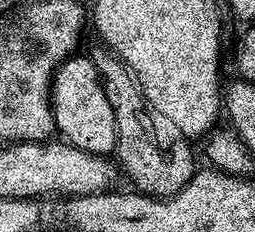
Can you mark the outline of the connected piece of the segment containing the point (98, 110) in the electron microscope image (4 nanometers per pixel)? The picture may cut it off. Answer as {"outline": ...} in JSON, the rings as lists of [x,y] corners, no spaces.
{"outline":[[[69,56],[67,61],[60,64],[52,79],[52,118],[56,121],[59,136],[70,145],[76,145],[82,151],[97,155],[108,155],[116,147],[116,124],[114,111],[110,107],[110,99],[106,99],[106,91],[100,82],[98,71],[94,67],[91,56]]]}

